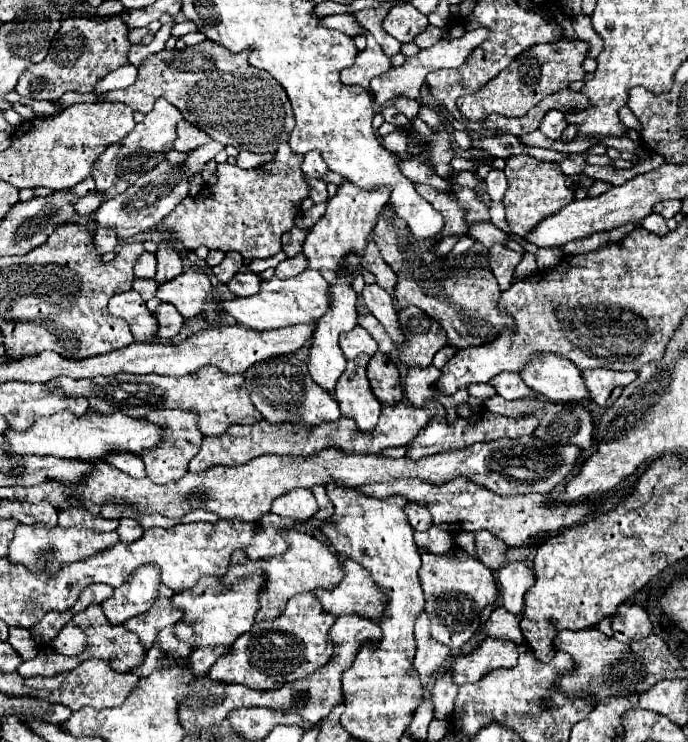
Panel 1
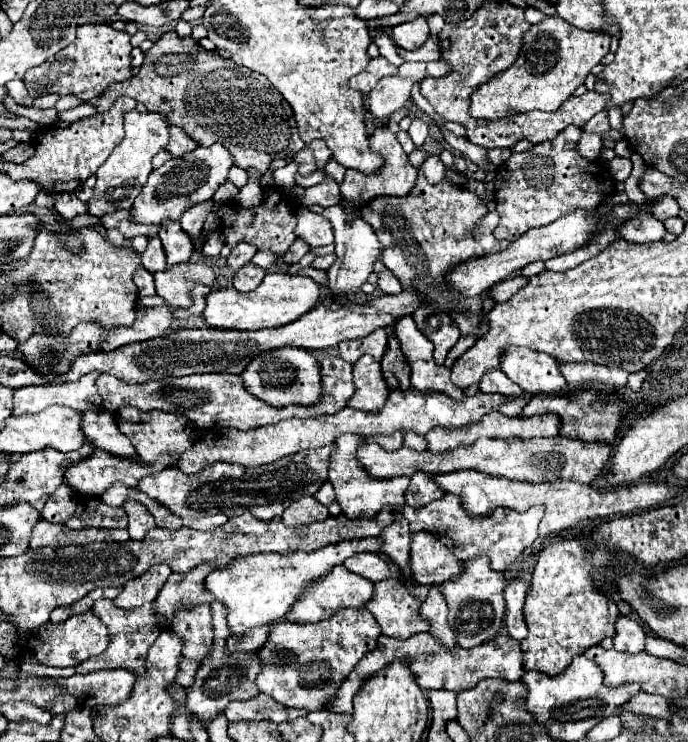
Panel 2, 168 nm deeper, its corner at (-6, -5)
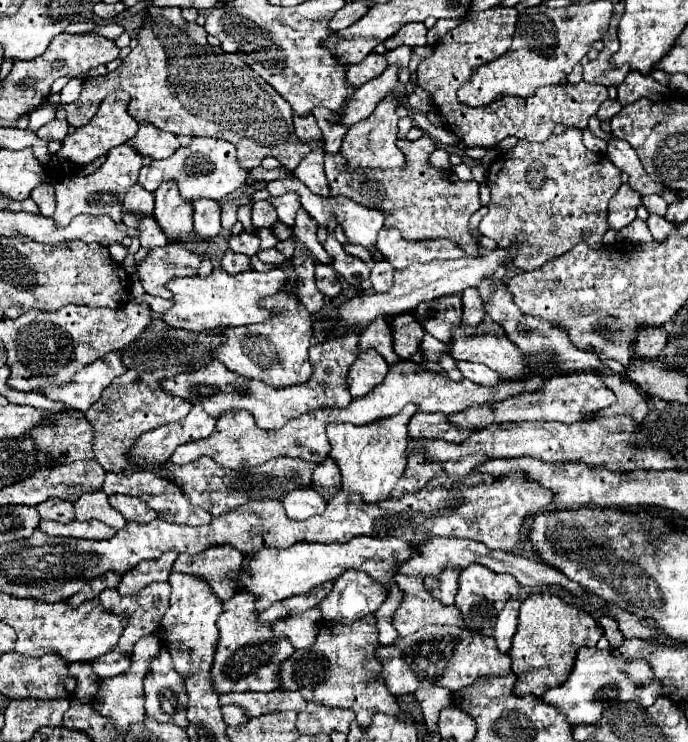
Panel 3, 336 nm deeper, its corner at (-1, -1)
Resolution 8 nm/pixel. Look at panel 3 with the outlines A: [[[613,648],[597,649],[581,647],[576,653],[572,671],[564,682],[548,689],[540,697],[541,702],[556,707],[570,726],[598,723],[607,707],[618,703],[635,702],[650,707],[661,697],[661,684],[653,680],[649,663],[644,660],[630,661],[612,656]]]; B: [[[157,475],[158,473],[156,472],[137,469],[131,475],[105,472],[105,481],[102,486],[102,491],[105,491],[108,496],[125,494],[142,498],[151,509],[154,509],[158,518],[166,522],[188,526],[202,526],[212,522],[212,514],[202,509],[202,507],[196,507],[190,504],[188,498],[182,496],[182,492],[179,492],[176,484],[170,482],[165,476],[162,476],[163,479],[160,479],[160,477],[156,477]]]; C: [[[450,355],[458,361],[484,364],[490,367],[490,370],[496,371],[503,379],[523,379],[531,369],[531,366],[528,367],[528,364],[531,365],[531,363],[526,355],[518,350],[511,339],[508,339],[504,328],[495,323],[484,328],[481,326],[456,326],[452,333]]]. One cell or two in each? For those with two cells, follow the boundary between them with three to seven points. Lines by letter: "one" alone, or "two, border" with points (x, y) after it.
A: one
B: one
C: one

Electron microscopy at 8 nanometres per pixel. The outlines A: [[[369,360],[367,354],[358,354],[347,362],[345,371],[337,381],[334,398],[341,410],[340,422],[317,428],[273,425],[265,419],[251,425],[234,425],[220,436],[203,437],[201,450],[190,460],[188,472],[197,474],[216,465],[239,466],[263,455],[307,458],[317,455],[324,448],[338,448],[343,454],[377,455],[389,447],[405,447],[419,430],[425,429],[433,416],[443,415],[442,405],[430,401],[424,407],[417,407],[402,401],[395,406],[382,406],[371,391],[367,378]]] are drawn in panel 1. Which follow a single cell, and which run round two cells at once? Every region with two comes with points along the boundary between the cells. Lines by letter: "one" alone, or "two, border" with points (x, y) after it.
A: two, border (382, 406), (378, 421), (369, 432), (361, 432), (349, 417), (342, 417)

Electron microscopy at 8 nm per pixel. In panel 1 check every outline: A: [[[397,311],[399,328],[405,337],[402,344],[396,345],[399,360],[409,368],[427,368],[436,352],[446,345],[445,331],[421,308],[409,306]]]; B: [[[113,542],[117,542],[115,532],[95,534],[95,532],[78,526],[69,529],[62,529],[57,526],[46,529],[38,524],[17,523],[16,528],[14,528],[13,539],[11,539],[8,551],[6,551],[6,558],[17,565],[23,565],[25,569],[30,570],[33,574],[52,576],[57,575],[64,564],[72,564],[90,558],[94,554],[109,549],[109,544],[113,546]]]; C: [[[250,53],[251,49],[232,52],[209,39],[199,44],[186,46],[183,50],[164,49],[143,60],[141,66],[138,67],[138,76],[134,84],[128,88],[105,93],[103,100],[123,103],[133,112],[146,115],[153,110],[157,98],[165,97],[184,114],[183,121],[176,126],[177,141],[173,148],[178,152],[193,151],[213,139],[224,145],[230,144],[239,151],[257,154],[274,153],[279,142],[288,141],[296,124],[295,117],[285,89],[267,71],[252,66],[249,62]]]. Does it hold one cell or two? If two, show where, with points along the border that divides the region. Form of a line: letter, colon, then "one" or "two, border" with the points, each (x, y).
A: one
B: one
C: two, border (184, 119), (203, 129), (212, 138)

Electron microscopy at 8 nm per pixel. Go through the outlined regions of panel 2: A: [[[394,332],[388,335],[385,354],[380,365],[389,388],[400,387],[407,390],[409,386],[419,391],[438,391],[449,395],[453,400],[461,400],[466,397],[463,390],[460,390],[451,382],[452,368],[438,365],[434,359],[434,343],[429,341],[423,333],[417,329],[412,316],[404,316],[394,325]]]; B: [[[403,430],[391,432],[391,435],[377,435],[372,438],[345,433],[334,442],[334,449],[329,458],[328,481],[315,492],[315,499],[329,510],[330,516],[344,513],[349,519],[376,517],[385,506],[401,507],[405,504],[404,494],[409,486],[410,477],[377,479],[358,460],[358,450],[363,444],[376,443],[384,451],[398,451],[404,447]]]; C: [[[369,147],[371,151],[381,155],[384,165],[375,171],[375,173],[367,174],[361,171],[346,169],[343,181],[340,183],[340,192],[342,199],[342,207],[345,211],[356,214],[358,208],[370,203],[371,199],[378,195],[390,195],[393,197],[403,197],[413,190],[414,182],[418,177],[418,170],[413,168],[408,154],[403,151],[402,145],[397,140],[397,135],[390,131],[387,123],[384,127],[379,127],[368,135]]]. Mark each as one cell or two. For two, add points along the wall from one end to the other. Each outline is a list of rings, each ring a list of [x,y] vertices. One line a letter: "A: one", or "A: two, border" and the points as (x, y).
A: two, border (394, 333), (410, 367), (409, 380), (412, 385)
B: two, border (328, 481), (331, 483), (336, 502), (342, 511)
C: one

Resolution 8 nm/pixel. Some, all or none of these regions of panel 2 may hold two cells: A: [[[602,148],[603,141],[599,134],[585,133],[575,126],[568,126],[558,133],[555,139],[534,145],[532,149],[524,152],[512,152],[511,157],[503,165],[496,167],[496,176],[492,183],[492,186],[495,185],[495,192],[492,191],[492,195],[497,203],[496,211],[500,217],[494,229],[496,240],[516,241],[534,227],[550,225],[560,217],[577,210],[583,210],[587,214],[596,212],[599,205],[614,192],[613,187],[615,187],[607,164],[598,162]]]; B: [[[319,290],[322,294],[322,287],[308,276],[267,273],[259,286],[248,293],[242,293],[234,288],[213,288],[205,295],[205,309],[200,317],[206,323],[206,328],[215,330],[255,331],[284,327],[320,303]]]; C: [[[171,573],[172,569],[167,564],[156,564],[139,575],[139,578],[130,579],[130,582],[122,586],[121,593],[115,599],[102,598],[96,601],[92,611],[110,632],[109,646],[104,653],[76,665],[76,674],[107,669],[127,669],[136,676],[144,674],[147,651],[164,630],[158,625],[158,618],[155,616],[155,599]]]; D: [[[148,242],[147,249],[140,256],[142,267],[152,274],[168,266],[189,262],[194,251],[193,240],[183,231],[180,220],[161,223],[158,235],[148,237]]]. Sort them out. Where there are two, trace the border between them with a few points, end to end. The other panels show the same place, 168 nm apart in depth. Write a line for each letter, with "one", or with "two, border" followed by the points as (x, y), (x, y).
A: two, border (582, 132), (577, 141), (578, 152), (587, 158), (597, 160)
B: one
C: two, border (113, 600), (112, 602), (115, 605), (124, 609), (137, 608), (151, 600), (154, 602)
D: two, border (158, 235), (164, 250), (168, 265)

